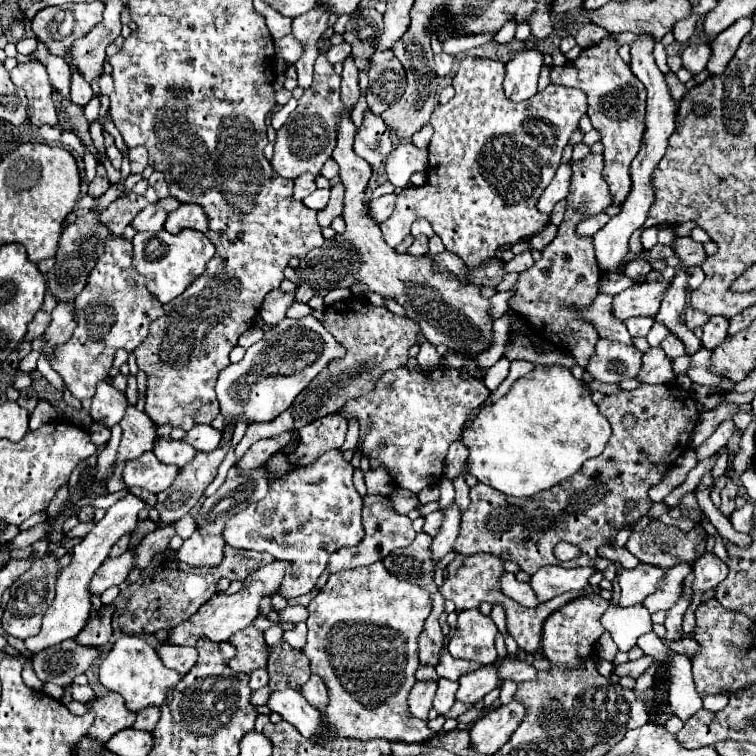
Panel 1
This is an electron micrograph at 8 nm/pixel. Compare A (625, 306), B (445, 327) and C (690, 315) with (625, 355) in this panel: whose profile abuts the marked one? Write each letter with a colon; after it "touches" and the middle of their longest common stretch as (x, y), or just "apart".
A: apart
B: apart
C: apart

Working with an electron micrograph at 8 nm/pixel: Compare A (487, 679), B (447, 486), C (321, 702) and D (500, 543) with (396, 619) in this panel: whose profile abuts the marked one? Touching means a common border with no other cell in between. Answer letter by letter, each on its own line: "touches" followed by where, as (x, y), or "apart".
A: apart
B: apart
C: touches (325, 686)
D: apart

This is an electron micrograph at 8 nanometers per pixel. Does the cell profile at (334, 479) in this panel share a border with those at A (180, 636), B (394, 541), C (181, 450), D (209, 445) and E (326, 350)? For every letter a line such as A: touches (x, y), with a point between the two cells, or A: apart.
A: touches (285, 571)
B: touches (359, 541)
C: apart
D: apart
E: apart

